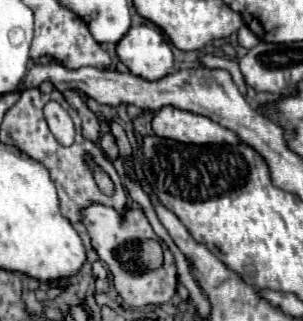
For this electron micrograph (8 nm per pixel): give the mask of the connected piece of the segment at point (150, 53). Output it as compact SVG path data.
M132 26L116 44L116 54L128 70L146 80L158 80L172 70L172 50L156 26Z

